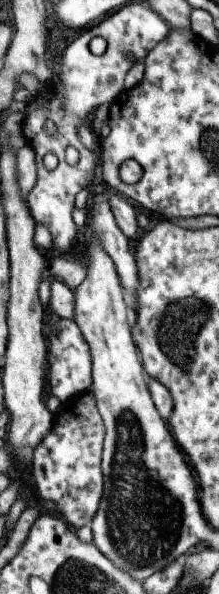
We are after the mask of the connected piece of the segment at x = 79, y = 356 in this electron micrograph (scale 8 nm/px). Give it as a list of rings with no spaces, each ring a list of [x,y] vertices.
[[[60,318],[55,323],[55,328],[48,330],[48,389],[50,393],[65,402],[67,399],[73,398],[74,395],[87,392],[92,387],[93,353],[88,340],[73,319]]]

